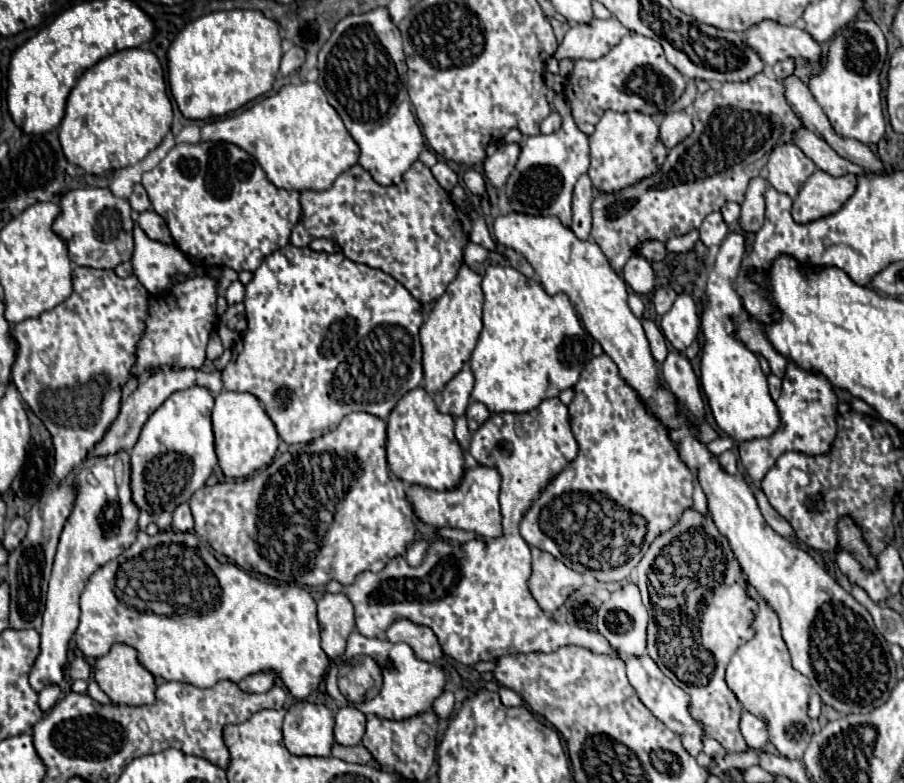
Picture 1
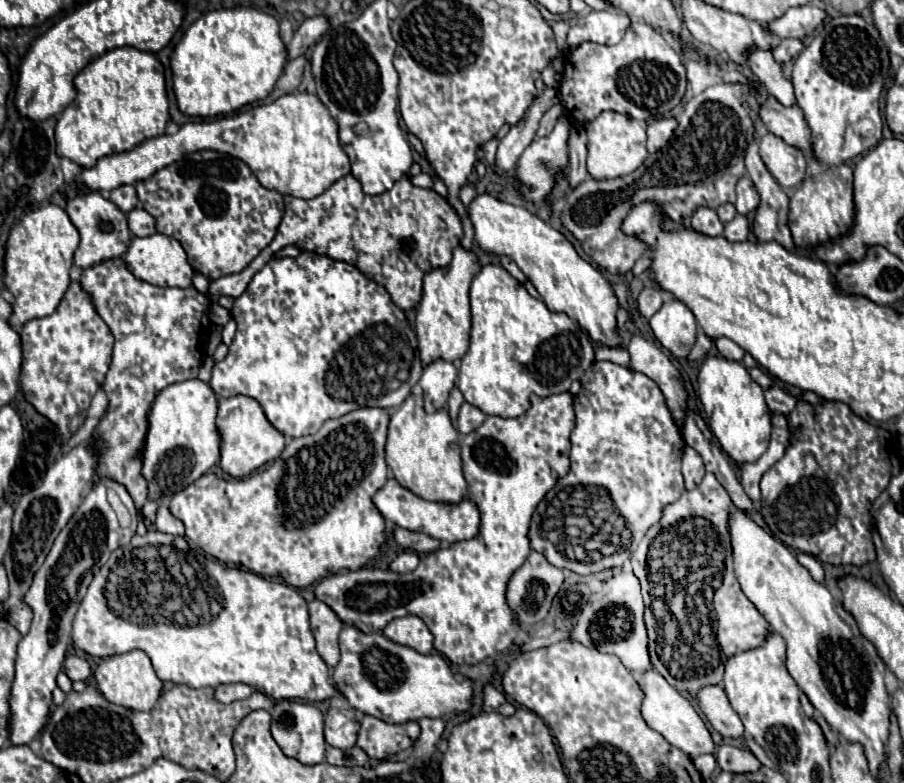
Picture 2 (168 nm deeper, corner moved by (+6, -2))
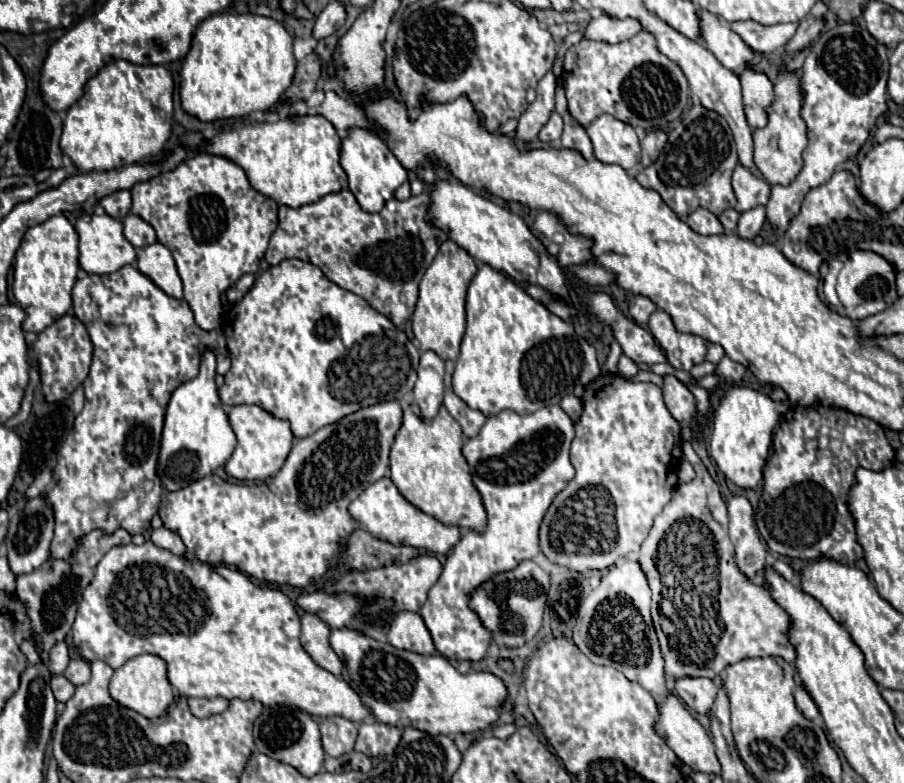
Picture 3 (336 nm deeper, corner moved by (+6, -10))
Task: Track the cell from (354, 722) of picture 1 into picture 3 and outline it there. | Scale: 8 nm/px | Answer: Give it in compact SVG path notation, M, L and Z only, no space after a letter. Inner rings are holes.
M342 716L324 718L320 722L322 746L328 756L342 756L354 750L354 742L358 736L358 724L346 720Z

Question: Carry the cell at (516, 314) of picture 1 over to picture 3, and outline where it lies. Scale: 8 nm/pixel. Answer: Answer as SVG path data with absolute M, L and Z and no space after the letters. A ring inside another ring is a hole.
M480 266L476 276L472 278L470 286L468 286L468 296L466 296L466 332L464 332L464 340L462 340L462 348L460 348L460 356L456 360L456 370L452 376L452 384L454 384L454 394L464 400L472 410L480 410L484 416L492 416L498 414L500 410L516 410L518 414L532 414L544 406L550 404L560 404L560 400L566 394L572 394L578 386L586 386L590 384L594 378L598 378L602 374L600 364L596 360L596 352L588 342L582 342L578 338L578 334L574 332L574 326L570 322L564 322L562 318L558 318L556 314L548 312L546 306L542 306L540 302L536 302L534 298L530 298L522 286L518 286L514 280L510 280L506 274L490 268L490 266Z

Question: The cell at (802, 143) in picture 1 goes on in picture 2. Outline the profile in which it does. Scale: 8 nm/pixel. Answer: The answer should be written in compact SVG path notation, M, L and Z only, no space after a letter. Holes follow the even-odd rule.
M768 96L768 102L760 106L760 122L766 126L768 132L780 136L784 142L798 146L812 158L810 150L810 130L804 122L802 110L798 106L784 106L776 102L776 98Z

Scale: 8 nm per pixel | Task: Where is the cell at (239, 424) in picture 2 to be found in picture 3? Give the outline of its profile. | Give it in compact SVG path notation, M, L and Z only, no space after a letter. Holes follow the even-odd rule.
M232 406L228 420L238 438L238 444L224 466L226 474L236 480L244 480L244 482L264 480L276 474L292 448L292 430L288 422L272 418L272 414L268 414L260 406Z

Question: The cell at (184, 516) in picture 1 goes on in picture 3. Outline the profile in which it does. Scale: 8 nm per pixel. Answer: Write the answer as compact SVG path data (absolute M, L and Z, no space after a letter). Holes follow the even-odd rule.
M158 528L158 530L152 530L152 542L160 548L166 548L166 550L172 550L174 554L186 554L186 546L184 542L180 540L178 534L174 534L172 530L168 528Z

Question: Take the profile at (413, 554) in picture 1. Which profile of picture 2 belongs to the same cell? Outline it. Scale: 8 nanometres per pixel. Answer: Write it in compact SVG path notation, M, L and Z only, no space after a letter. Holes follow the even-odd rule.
M402 552L388 564L388 570L400 572L400 574L408 574L418 566L418 562L420 560L418 560L418 556L414 552Z

